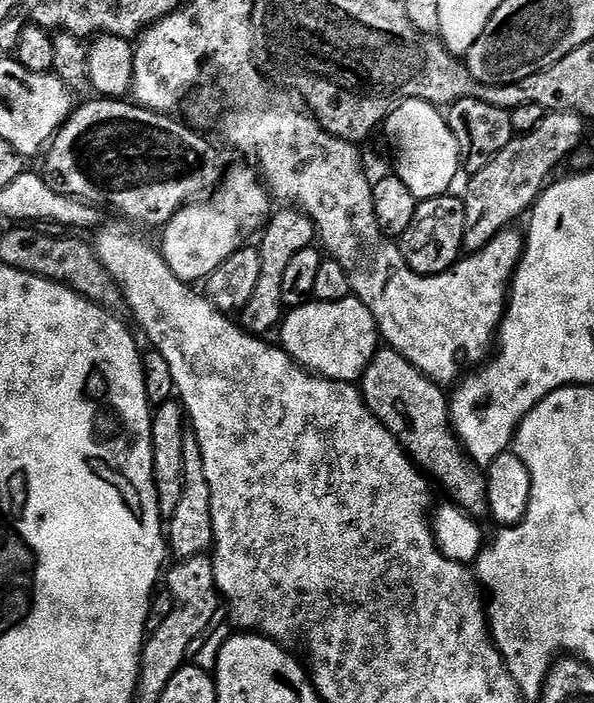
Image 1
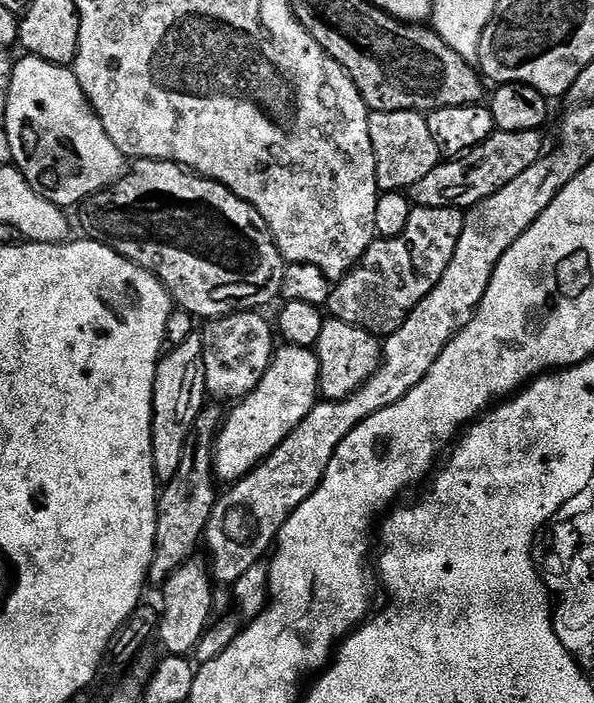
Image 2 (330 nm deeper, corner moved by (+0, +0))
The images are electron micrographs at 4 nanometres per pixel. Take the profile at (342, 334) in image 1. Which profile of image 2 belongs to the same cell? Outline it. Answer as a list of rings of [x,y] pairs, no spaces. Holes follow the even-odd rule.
[[[284,344],[277,347],[272,354],[272,361],[258,386],[249,396],[244,397],[235,405],[232,413],[227,413],[226,419],[221,423],[220,430],[216,434],[216,446],[212,450],[212,471],[215,479],[222,482],[235,482],[243,480],[256,465],[260,464],[268,455],[306,418],[306,414],[318,403],[320,390],[320,363],[315,351],[311,348]]]

